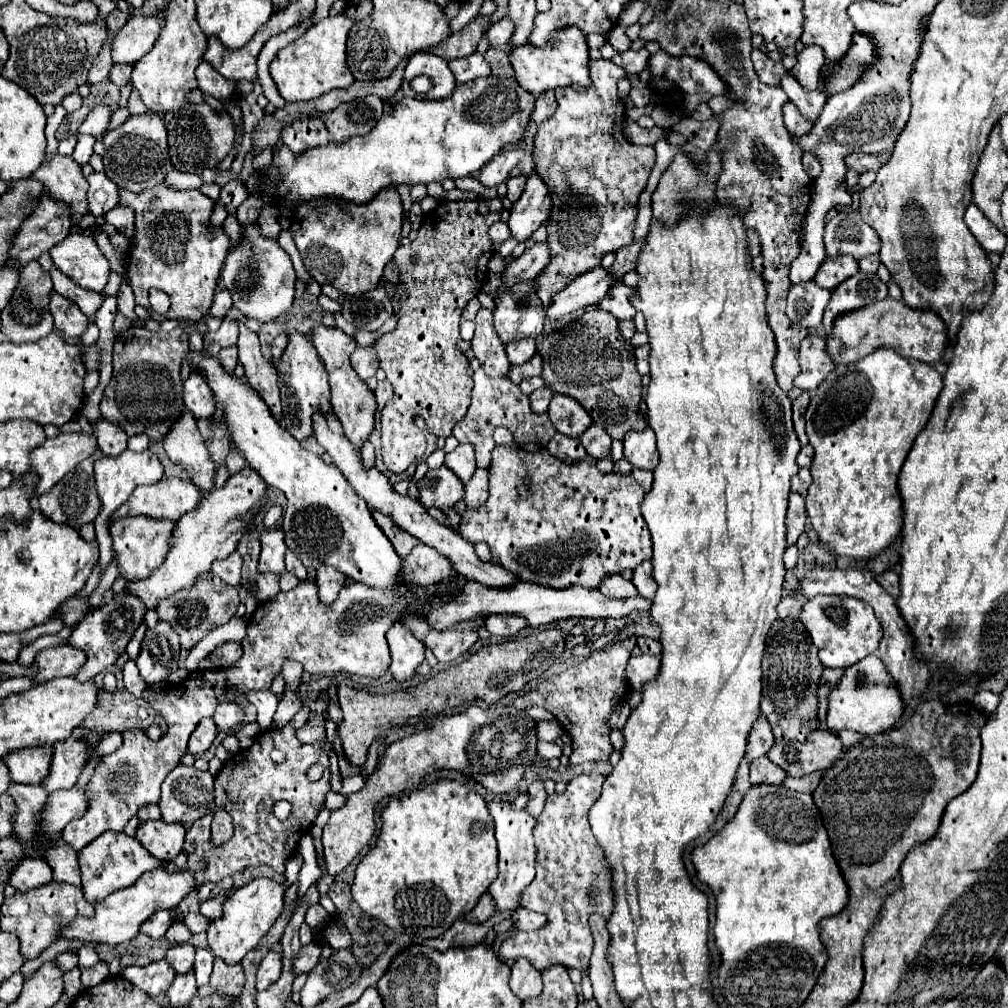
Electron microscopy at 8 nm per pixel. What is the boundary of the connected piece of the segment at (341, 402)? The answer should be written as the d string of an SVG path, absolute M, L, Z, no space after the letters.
M324 323L314 325L312 331L306 335L306 339L316 347L318 357L322 359L322 363L326 367L330 389L332 389L332 399L330 399L332 411L338 417L338 421L342 423L344 435L360 449L362 443L368 439L370 431L374 429L376 401L374 401L374 393L366 387L366 383L350 367L350 355L356 349L356 341L352 337L348 337L342 329L326 327Z

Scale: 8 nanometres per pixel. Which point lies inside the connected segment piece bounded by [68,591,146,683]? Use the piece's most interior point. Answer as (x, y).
(104, 633)

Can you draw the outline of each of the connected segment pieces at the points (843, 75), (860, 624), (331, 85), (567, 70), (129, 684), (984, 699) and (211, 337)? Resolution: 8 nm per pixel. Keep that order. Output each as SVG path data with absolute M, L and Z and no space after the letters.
M856 31L846 55L842 59L838 59L832 67L826 69L824 93L830 97L834 93L840 93L840 91L846 91L848 87L852 87L852 83L856 83L856 79L860 79L862 71L868 69L868 63L872 63L874 57L876 57L876 47L874 47L872 39L868 39L868 35Z
M816 595L810 599L800 619L804 621L814 645L818 647L818 657L824 667L850 667L864 659L870 653L876 653L876 647L882 639L882 625L876 619L872 607L860 599L844 595Z
M344 13L336 17L326 17L324 21L316 23L312 29L308 29L298 41L284 47L272 61L270 73L272 79L280 91L280 95L288 103L296 101L308 101L314 97L324 95L326 91L332 91L336 87L350 87L354 83L354 77L346 63L346 39L348 31L354 25L352 19L348 19Z
M566 27L556 31L552 35L552 41L548 47L534 47L530 43L518 45L510 53L510 63L516 71L516 81L520 87L524 87L532 95L542 95L544 91L554 91L556 87L566 87L566 85L588 85L588 43L584 33L580 33L576 27Z
M132 659L126 661L126 665L124 665L124 669L122 669L122 675L124 675L124 685L126 685L126 689L128 689L134 697L140 697L140 695L144 693L144 689L146 689L146 683L144 683L144 679L140 677L138 667L136 667L136 663L134 663Z
M978 691L976 693L976 703L990 715L996 707L998 707L998 695L996 693L992 693L992 691Z
M224 319L220 329L216 333L208 331L206 337L208 341L218 341L222 347L230 347L230 345L236 345L238 341L238 325L232 321L232 319Z

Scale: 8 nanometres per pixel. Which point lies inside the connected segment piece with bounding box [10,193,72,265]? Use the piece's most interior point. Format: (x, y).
(49, 224)

